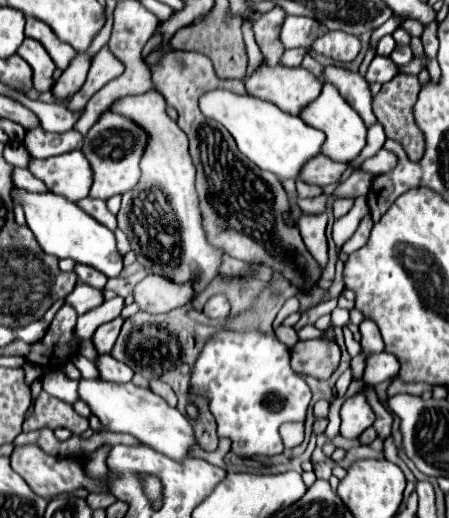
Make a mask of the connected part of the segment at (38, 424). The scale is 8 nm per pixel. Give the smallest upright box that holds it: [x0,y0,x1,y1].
[23,392,89,434]

